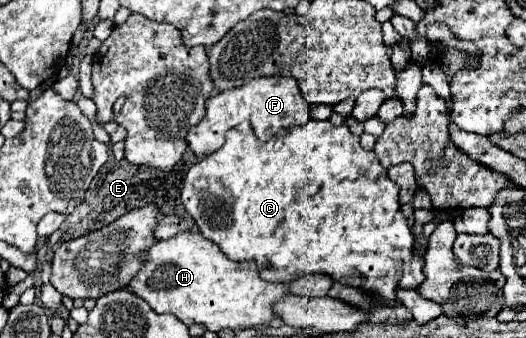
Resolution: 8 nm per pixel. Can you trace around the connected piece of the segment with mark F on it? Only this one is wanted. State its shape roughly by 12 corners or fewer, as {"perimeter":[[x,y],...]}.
{"perimeter":[[258,77],[206,103],[188,131],[196,155],[242,121],[268,141],[304,125],[310,105],[292,77]]}

